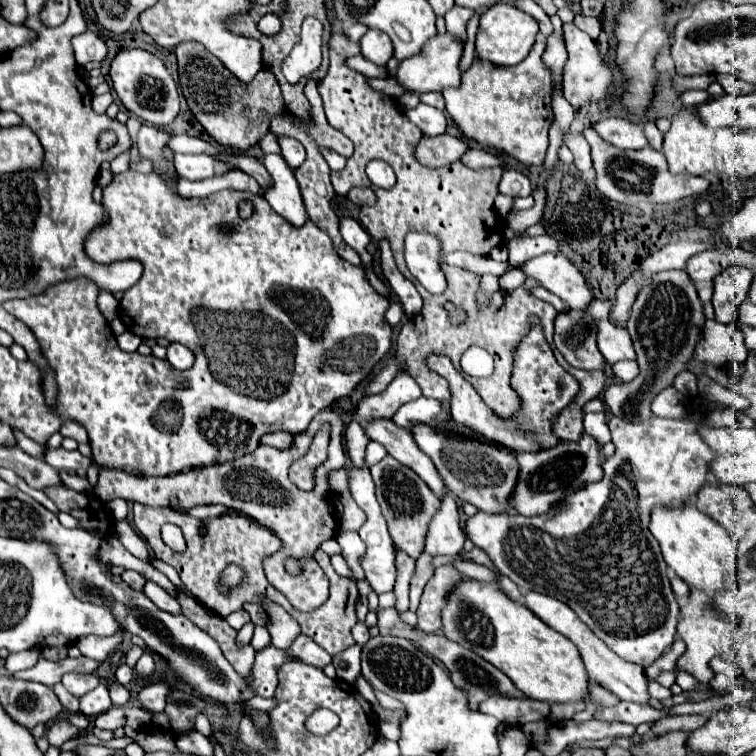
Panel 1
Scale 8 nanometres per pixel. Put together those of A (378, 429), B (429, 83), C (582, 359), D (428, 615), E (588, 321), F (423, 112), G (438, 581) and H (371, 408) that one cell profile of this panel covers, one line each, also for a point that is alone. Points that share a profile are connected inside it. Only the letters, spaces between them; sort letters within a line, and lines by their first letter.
A
B
C E
D G
F
H

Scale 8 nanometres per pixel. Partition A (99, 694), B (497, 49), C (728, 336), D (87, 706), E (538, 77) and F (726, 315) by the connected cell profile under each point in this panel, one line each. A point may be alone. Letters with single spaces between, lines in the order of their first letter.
A D
B
C
E
F

